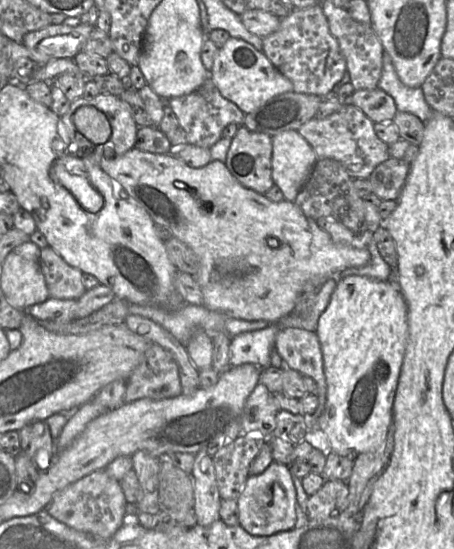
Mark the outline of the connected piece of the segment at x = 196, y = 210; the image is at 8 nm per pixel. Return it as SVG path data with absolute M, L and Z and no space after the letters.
M134 147L121 156L112 159L103 158L100 162L100 167L122 187L124 192L132 200L147 211L155 224L171 231L174 237L193 249L200 261L197 283L203 294L203 306L209 310L222 312L236 319L276 322L294 310L297 298L305 288L319 288L320 290L324 282L333 277L334 274L348 268L365 266L370 261L371 255L366 247L358 248L352 245L334 242L330 235L318 226L317 221L305 216L294 202L289 202L287 200L273 202L265 195L242 186L222 161L213 160L202 168L193 168L178 159L172 153L156 154L141 151Z

